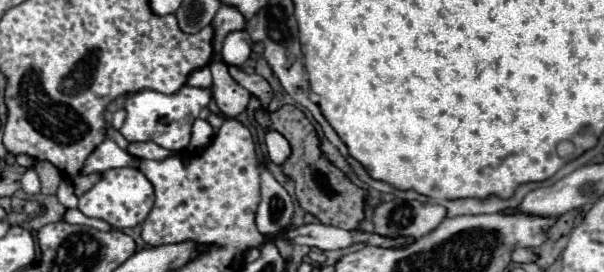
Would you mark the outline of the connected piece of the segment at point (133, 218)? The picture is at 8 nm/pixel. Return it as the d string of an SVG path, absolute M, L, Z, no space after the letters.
M116 168L116 170L102 172L102 180L98 184L94 184L94 188L88 190L78 202L78 210L84 216L106 220L108 224L112 224L118 230L142 224L146 220L148 212L152 210L152 206L154 206L152 184L136 168Z

